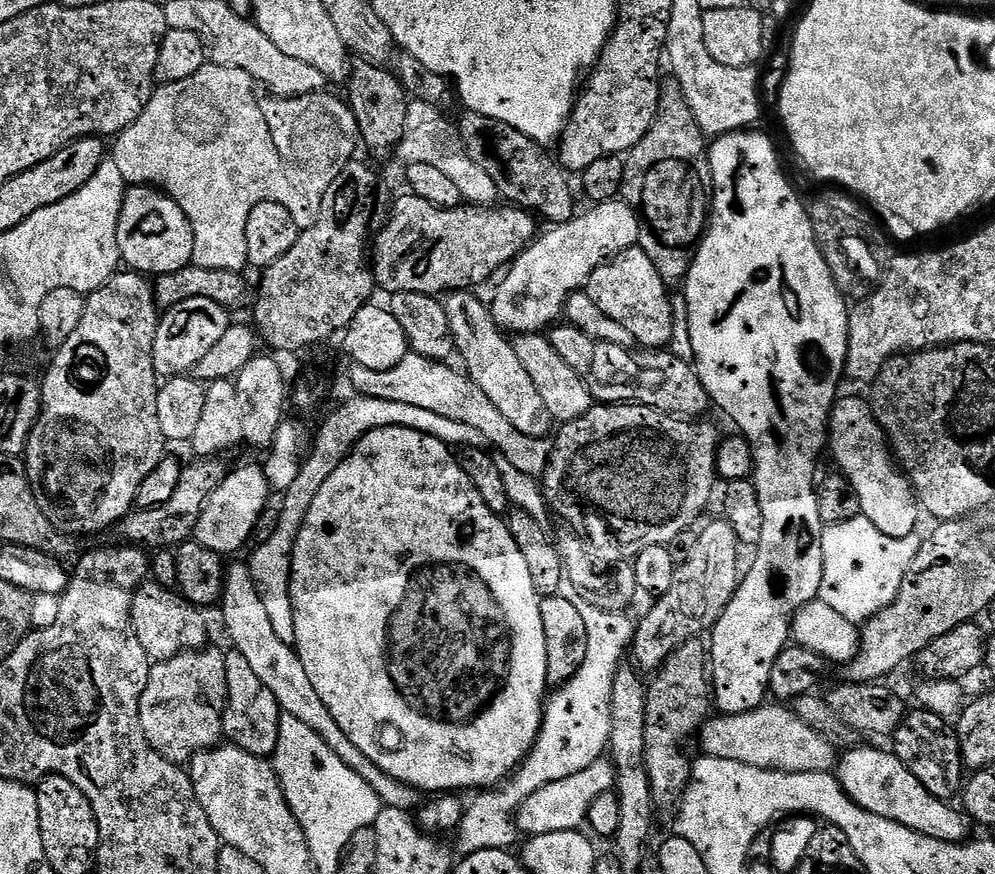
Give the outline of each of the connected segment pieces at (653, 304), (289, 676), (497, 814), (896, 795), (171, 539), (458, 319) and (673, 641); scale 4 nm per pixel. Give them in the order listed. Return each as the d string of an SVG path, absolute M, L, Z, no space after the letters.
M639 246L627 248L611 260L604 261L594 270L590 284L594 303L606 315L630 330L641 349L660 350L666 346L663 344L671 342L672 300L668 297L669 285Z
M247 563L227 565L224 574L224 594L218 601L218 609L224 615L224 628L228 631L228 636L232 639L231 647L250 662L250 667L254 669L254 674L258 674L258 679L262 681L262 686L274 694L274 698L280 703L280 711L283 715L298 718L298 722L306 722L310 730L314 730L354 770L365 780L378 794L381 805L412 810L417 807L417 789L404 783L403 779L389 776L381 765L374 763L354 742L350 742L348 735L341 730L338 722L326 710L322 698L318 698L318 690L310 686L310 677L306 675L306 666L302 666L300 655L295 647L290 644L283 644L274 634L270 622L266 618L266 610L260 604L260 598L256 595L256 585L252 582L252 574Z
M531 750L507 783L481 791L475 795L477 797L470 804L467 803L462 821L456 829L455 853L463 858L470 853L480 852L482 849L511 847L510 844L518 834L515 827L515 814L521 808L522 802L526 802L535 790L541 789L551 781L561 780L563 777L561 763L551 763L548 759L538 757L535 750Z
M863 744L847 749L837 761L836 777L844 792L867 812L890 818L916 833L947 844L965 843L969 837L968 824L963 814L947 801L934 798L891 751Z
M200 458L195 461L197 464L185 463L180 473L178 490L174 490L174 498L170 498L170 502L162 502L162 506L157 508L133 511L119 521L118 529L128 539L125 541L132 546L150 548L148 550L172 550L185 543L195 533L206 498L210 498L210 494L218 490L225 478L226 467L224 468L222 461L220 458Z
M457 290L447 293L442 300L455 351L464 359L466 375L476 383L478 390L482 390L482 394L486 394L486 398L490 398L490 402L494 402L498 414L502 414L502 418L506 418L514 430L527 436L543 437L550 425L546 405L533 379L519 362L513 343L492 320L489 305L472 295L476 294L468 290Z
M723 518L710 521L704 529L701 530L700 528L696 532L696 541L694 542L694 548L690 551L690 558L687 558L686 562L682 562L681 565L676 566L674 582L670 586L670 590L666 590L666 594L659 596L653 603L656 605L641 618L640 625L635 625L630 652L631 655L632 652L636 655L636 660L642 667L655 669L680 644L699 637L701 635L700 631L704 627L705 631L710 622L715 622L722 614L722 610L726 610L730 598L736 593L736 585L742 579L740 556L736 553L736 548L738 549L738 541L734 530Z

